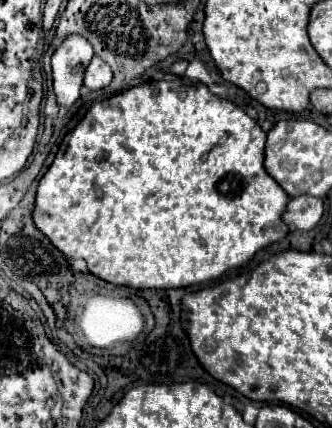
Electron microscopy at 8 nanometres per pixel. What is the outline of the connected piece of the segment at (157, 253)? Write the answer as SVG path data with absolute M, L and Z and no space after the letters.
M161 79L156 83L145 82L135 88L123 90L109 100L95 102L81 118L81 122L71 132L67 132L65 142L65 154L61 156L61 152L57 152L53 164L39 180L33 208L33 224L43 236L51 240L57 250L61 250L67 258L73 260L83 258L87 262L89 272L105 282L111 282L115 286L157 290L185 288L189 284L193 286L211 282L221 278L227 270L247 264L255 256L255 252L273 242L283 240L289 234L289 228L285 226L285 222L281 222L281 210L285 210L285 202L289 202L289 196L277 186L277 182L273 182L273 178L269 178L269 174L265 174L265 168L261 166L265 132L239 106L211 94L205 84L189 84L181 79Z

